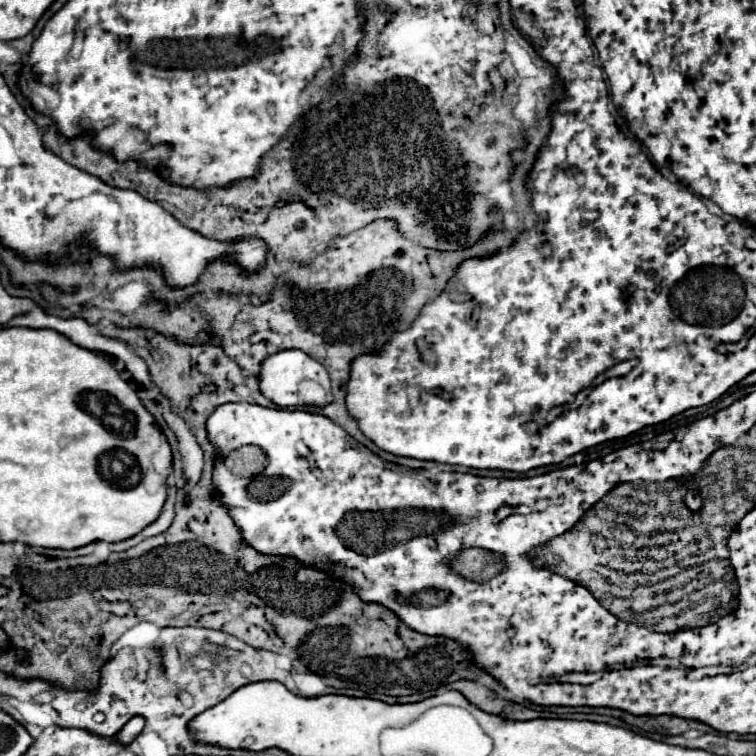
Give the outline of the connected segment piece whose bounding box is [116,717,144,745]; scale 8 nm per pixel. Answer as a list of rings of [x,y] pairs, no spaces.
[[[132,717],[132,719],[124,725],[124,729],[116,735],[116,739],[126,745],[126,743],[130,743],[132,739],[136,739],[136,737],[140,735],[142,727],[144,727],[144,717]]]

